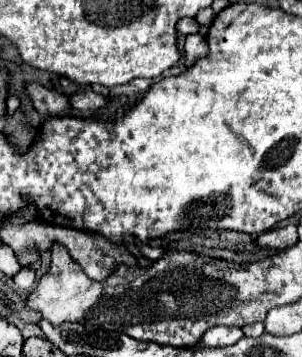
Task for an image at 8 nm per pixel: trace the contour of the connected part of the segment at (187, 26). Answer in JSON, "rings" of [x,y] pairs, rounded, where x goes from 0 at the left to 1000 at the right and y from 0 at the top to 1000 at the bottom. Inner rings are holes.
{"rings":[[[606,48],[606,53],[593,53],[593,59],[586,59],[586,87],[593,87],[593,92],[606,92],[606,98],[652,92],[652,81],[659,81],[659,70],[652,70],[652,59],[646,59],[646,53],[632,53],[632,48]]]}

